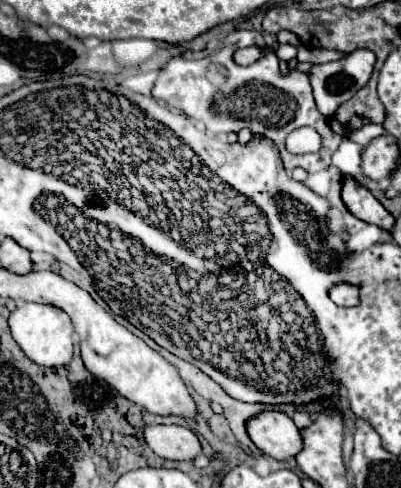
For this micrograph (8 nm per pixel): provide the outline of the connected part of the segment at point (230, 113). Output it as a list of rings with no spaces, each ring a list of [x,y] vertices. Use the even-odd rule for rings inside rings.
[[[241,30],[239,40],[229,46],[231,52],[217,50],[201,60],[185,60],[181,56],[171,58],[167,66],[159,72],[159,78],[153,86],[153,96],[165,100],[173,108],[179,108],[189,118],[203,122],[213,134],[239,132],[243,128],[249,128],[253,136],[265,136],[273,140],[281,152],[281,160],[287,172],[291,172],[297,166],[307,172],[327,168],[331,154],[341,142],[341,136],[337,136],[329,128],[327,118],[319,114],[313,100],[309,76],[299,70],[293,70],[291,74],[283,76],[279,70],[279,60],[257,60],[247,68],[235,66],[233,50],[247,46],[265,46],[265,40],[255,30]],[[299,126],[311,126],[321,134],[323,144],[317,154],[291,154],[285,148],[287,134]]]

